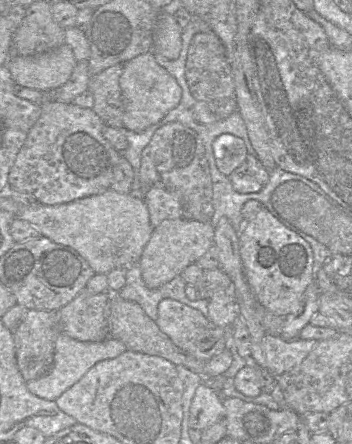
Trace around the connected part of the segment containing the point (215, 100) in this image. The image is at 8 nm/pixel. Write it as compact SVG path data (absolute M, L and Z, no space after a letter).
M214 31L198 32L193 36L188 48L185 75L193 97L205 102L218 119L227 118L238 110L231 65L224 44Z

